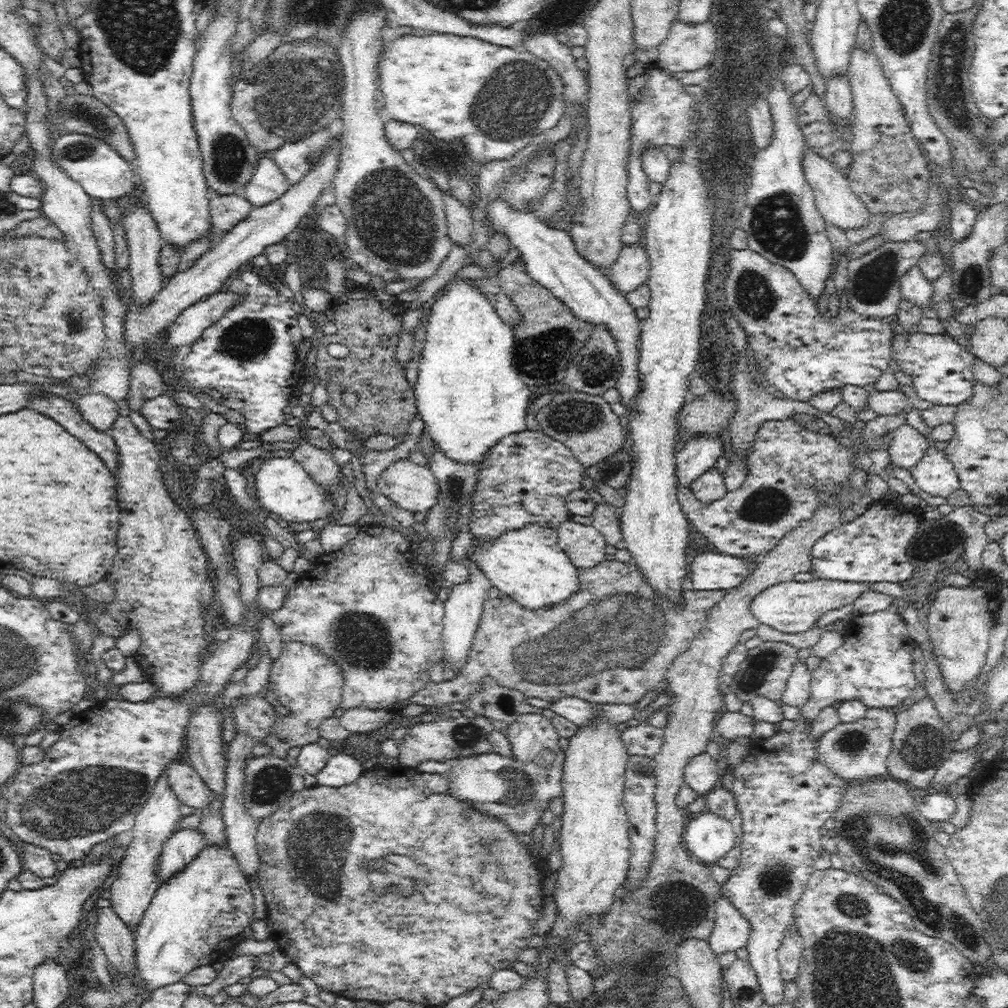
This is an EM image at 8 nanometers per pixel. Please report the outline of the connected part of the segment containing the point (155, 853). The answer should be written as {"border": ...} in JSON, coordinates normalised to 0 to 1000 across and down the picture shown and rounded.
{"border":[[[166,762],[161,766],[161,770],[157,770],[147,795],[134,810],[131,821],[132,833],[122,843],[118,855],[117,871],[107,882],[110,885],[109,899],[115,904],[117,910],[123,914],[123,917],[131,923],[137,919],[154,885],[160,878],[158,869],[154,866],[156,851],[159,849],[163,835],[176,823],[178,815],[182,812],[179,807],[180,797],[169,782],[165,765]]]}

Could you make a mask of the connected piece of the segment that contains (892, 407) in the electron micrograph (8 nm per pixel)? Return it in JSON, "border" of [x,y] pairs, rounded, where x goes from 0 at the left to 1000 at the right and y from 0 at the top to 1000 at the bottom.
{"border":[[[893,386],[885,388],[867,388],[862,391],[860,403],[868,409],[869,412],[875,411],[893,411],[898,412],[907,407],[908,404],[916,402],[907,396],[901,395]]]}

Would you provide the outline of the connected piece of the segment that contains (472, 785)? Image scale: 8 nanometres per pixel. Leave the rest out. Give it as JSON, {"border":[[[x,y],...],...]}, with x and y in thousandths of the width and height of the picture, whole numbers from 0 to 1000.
{"border":[[[522,707],[506,718],[501,724],[508,739],[508,750],[498,751],[486,745],[474,750],[463,750],[452,754],[432,755],[425,754],[414,760],[414,763],[422,767],[437,767],[444,771],[444,787],[452,794],[460,796],[470,803],[501,815],[501,819],[512,826],[526,826],[537,813],[537,808],[544,804],[544,798],[552,790],[558,790],[558,769],[560,758],[560,745],[554,740],[555,728],[548,715],[538,708]]]}

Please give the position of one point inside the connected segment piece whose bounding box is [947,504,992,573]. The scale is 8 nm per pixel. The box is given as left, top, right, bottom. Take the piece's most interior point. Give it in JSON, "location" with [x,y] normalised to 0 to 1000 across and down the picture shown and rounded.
{"location":[965,518]}

